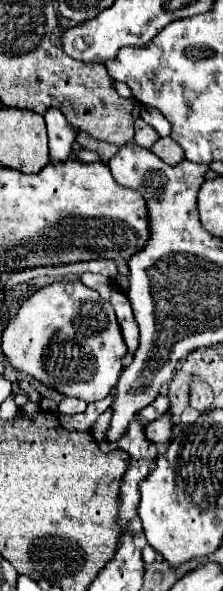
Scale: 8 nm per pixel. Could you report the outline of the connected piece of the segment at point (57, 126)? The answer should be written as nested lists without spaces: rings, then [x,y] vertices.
[[[49,108],[45,112],[49,132],[49,154],[51,162],[63,162],[71,156],[71,144],[75,142],[75,128],[67,120],[59,120],[59,110]]]

